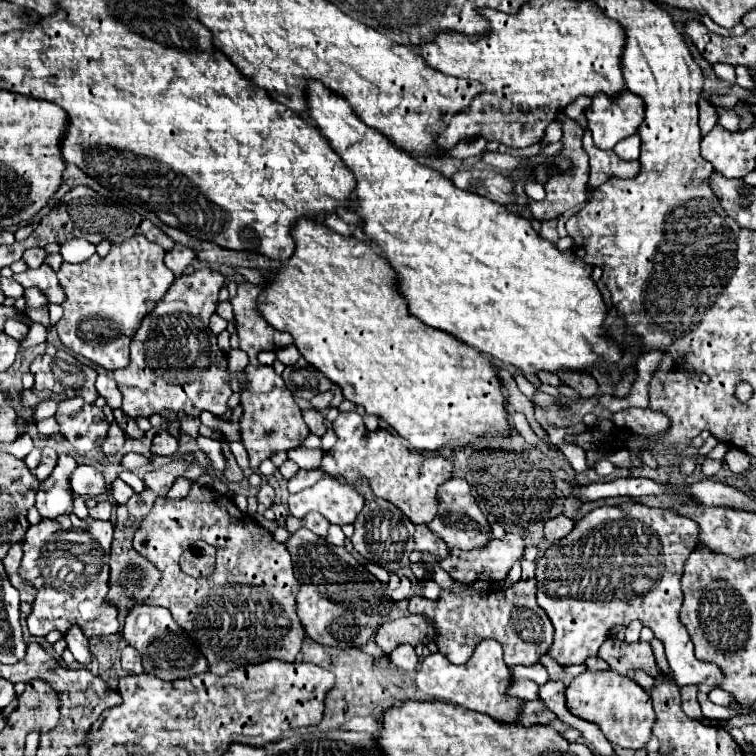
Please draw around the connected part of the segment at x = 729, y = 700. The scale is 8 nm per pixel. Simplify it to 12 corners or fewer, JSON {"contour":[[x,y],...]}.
{"contour":[[721,688],[709,692],[709,700],[719,706],[735,704],[729,692]]}

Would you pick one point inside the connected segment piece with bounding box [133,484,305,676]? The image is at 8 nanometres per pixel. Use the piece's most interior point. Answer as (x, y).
(245, 613)

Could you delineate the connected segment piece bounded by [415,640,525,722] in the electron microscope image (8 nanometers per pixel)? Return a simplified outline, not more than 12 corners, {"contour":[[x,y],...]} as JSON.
{"contour":[[493,640],[461,666],[425,656],[415,686],[429,698],[517,722],[525,700]]}

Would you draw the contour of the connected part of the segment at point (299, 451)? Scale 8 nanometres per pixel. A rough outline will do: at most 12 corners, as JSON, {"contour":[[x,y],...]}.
{"contour":[[305,446],[287,452],[299,468],[313,470],[321,464],[323,450]]}

